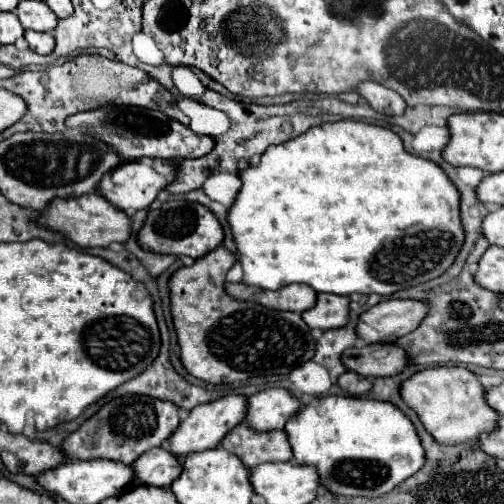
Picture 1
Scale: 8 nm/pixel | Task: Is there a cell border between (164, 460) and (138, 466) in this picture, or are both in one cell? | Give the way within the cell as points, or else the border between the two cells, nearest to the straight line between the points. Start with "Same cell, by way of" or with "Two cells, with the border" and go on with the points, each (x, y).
Same cell, by way of (151, 464)

